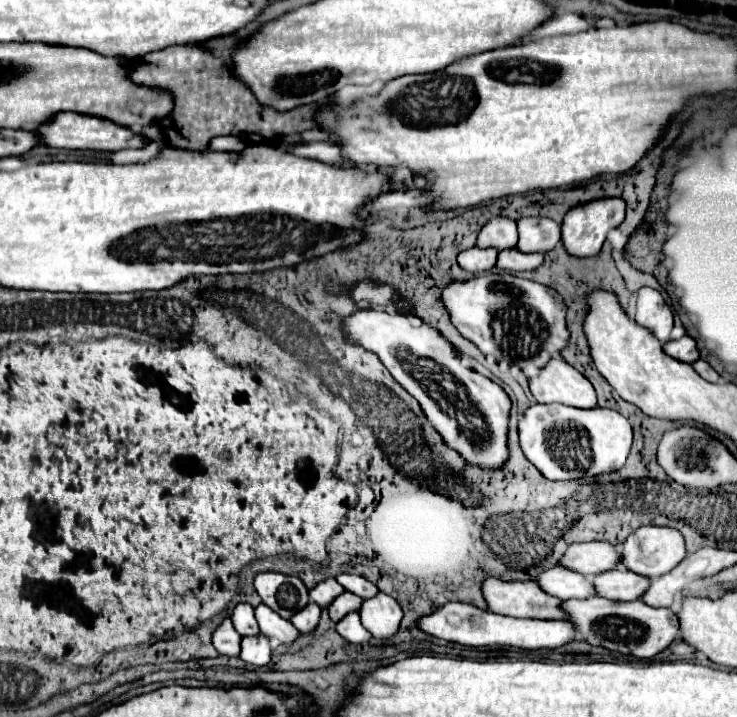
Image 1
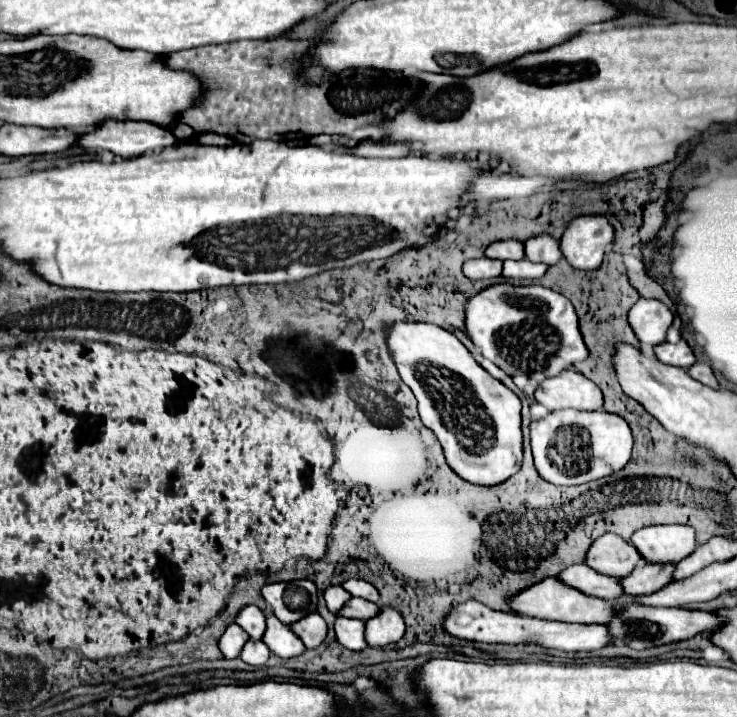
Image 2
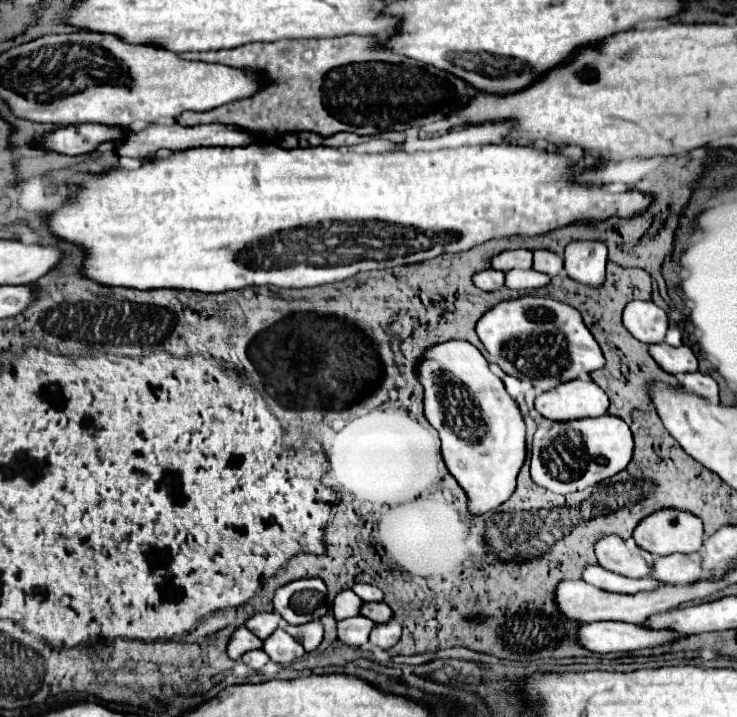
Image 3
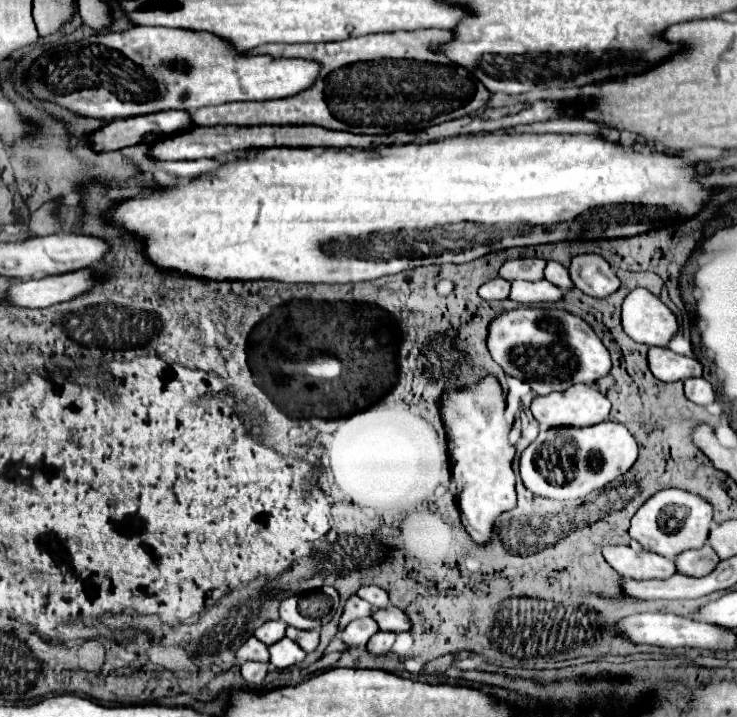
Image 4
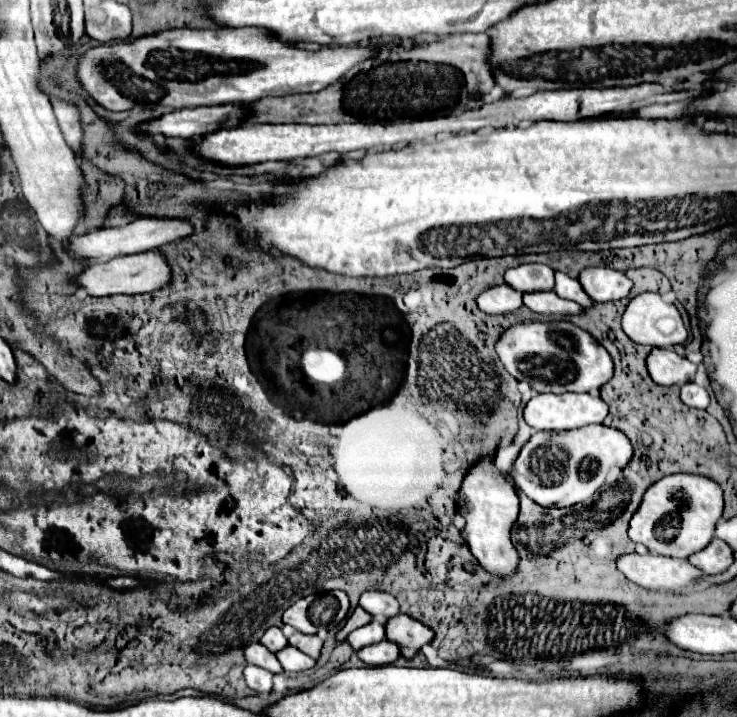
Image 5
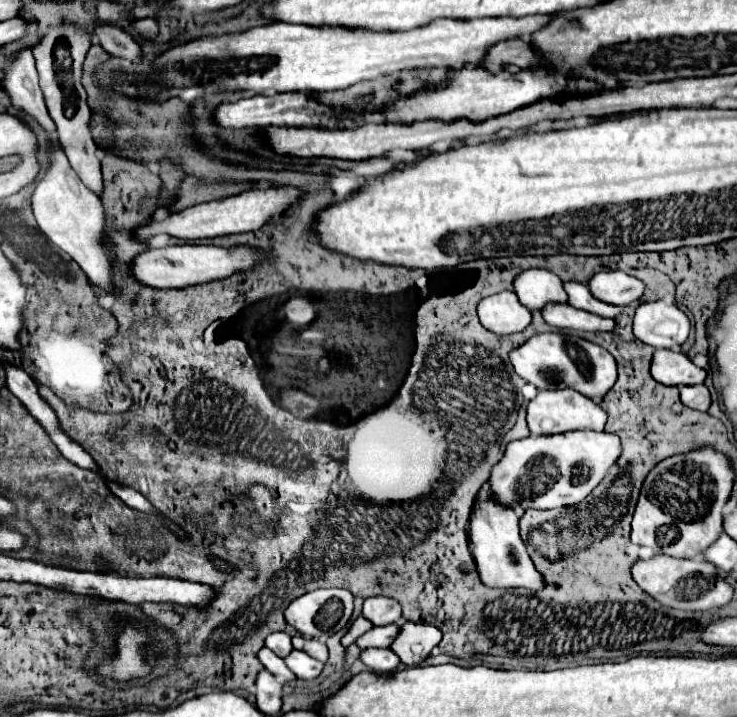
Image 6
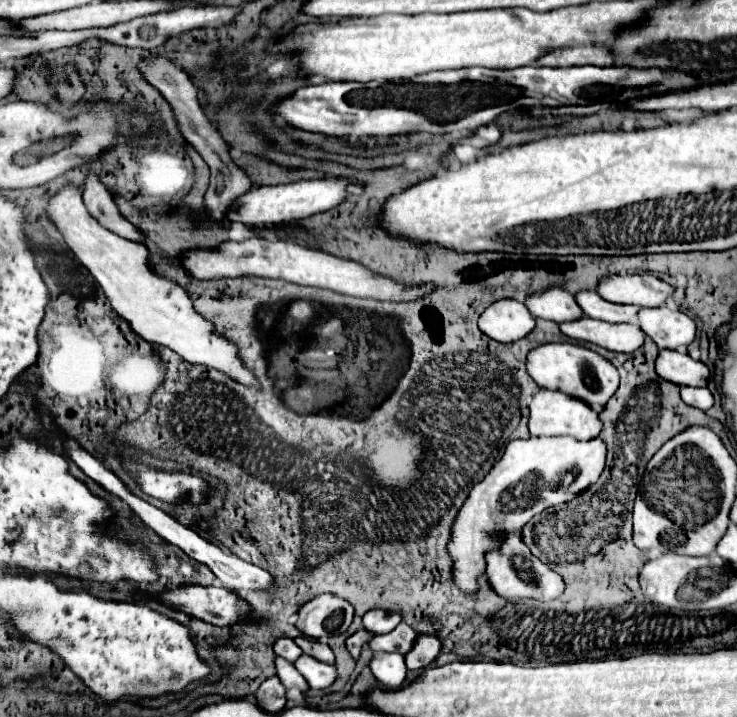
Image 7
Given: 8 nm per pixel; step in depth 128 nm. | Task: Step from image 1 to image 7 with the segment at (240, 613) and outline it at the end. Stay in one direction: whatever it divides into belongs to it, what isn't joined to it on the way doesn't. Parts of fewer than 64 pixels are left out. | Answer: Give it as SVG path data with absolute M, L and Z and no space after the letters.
M278 638L278 640L274 642L274 652L276 652L276 656L286 658L288 662L294 662L294 660L302 654L300 648L296 648L294 640L290 640L290 638Z

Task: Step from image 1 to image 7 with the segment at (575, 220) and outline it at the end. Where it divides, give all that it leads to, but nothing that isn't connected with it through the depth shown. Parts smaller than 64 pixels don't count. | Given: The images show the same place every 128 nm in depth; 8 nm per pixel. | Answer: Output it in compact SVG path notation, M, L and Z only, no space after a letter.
M626 274L626 276L604 276L598 282L596 292L614 304L634 304L642 308L662 306L666 296L674 288L652 274Z

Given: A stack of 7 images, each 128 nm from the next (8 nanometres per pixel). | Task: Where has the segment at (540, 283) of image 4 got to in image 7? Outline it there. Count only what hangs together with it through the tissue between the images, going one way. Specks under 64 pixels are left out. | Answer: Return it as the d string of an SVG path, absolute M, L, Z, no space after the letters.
M582 316L572 322L558 324L560 332L572 340L584 340L608 348L612 352L632 352L644 342L644 332L634 324L610 324Z

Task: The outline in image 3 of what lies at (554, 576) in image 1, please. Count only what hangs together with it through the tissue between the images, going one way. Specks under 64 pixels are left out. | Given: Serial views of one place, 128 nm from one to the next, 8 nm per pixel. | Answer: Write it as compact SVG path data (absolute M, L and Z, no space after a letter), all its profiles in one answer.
M586 566L582 570L582 580L600 588L600 590L620 592L620 594L636 594L642 590L654 590L654 588L662 586L662 584L652 584L652 580L648 580L648 578L640 578L640 580L626 578L626 576L608 572L600 566Z

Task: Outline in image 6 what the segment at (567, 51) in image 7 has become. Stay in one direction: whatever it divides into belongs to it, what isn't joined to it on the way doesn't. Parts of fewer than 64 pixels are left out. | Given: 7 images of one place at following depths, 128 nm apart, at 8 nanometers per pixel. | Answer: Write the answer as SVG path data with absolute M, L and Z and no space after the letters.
M506 38L500 40L496 44L492 44L484 56L484 60L480 62L480 68L498 74L502 72L506 66L516 64L520 68L532 66L536 64L536 52L534 48L528 44L528 40L520 40L520 38Z

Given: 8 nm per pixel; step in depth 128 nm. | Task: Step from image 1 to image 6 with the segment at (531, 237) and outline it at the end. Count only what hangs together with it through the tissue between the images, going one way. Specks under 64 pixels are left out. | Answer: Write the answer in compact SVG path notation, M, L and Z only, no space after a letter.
M564 282L564 290L568 294L568 302L580 310L588 310L592 314L604 316L604 318L616 318L622 308L620 306L612 306L612 304L604 304L600 300L596 300L590 292L586 284L580 282Z

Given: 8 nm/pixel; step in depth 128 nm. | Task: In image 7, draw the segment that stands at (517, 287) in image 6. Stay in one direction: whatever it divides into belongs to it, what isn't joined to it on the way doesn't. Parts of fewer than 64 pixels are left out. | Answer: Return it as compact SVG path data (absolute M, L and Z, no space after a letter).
M548 286L542 292L528 294L524 298L524 306L532 312L532 316L552 320L556 324L582 316L582 308L576 304L574 296L562 286Z

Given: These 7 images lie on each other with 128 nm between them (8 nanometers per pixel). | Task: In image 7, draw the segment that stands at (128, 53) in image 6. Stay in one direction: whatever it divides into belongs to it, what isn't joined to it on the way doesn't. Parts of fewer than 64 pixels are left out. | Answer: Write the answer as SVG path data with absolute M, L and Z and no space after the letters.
M146 56L146 58L140 58L138 60L138 68L140 72L144 74L144 78L156 88L160 90L160 94L168 100L168 104L172 106L174 110L174 118L176 118L176 124L178 124L178 130L182 134L182 138L194 146L194 150L208 162L210 166L210 188L206 192L206 206L212 210L212 212L226 212L228 206L232 204L230 200L236 200L240 194L248 192L250 190L250 180L248 176L236 166L232 164L232 158L228 154L228 146L224 144L224 140L220 138L220 134L216 132L216 128L208 122L208 118L204 116L200 104L198 104L198 90L194 88L194 84L190 82L190 78L174 64L170 62L168 58L164 56Z

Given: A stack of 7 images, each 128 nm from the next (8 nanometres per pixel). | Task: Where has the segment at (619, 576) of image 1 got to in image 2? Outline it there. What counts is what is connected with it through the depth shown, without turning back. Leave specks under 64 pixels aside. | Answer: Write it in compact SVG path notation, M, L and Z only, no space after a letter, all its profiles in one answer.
M644 564L644 566L636 566L628 576L618 578L624 594L628 596L646 596L652 594L660 588L664 588L668 584L668 576L672 576L672 564Z

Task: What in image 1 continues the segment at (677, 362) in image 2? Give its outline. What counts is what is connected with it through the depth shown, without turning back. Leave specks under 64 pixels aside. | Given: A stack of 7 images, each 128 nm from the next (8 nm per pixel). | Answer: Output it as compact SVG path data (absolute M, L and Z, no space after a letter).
M682 336L680 340L670 340L664 344L664 352L668 352L668 356L682 360L682 362L696 362L700 358L698 348L696 348L696 340L692 336Z

